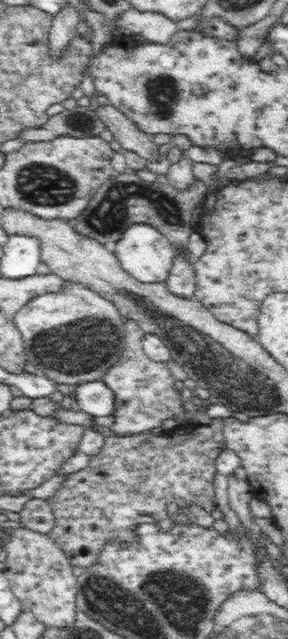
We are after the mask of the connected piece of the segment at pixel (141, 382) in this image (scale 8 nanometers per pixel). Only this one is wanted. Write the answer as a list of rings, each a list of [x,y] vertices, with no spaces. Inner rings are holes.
[[[125,321],[121,332],[125,336],[125,347],[121,350],[120,359],[108,370],[103,381],[112,388],[118,401],[114,415],[115,424],[111,430],[118,435],[132,435],[161,427],[165,419],[183,411],[183,403],[176,393],[178,381],[170,375],[166,365],[154,365],[143,351],[143,337],[146,333],[135,321]]]

